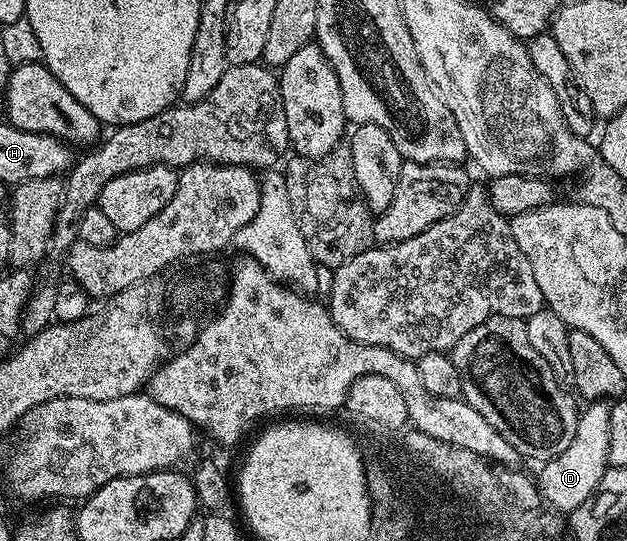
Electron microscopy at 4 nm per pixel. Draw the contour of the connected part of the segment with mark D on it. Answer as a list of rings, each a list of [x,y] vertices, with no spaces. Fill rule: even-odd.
[[[606,401],[588,403],[579,415],[577,434],[573,434],[573,442],[561,454],[557,454],[542,465],[537,473],[537,483],[544,501],[555,512],[568,514],[582,509],[583,505],[594,495],[601,478],[607,472],[609,450],[609,414],[610,405]]]

